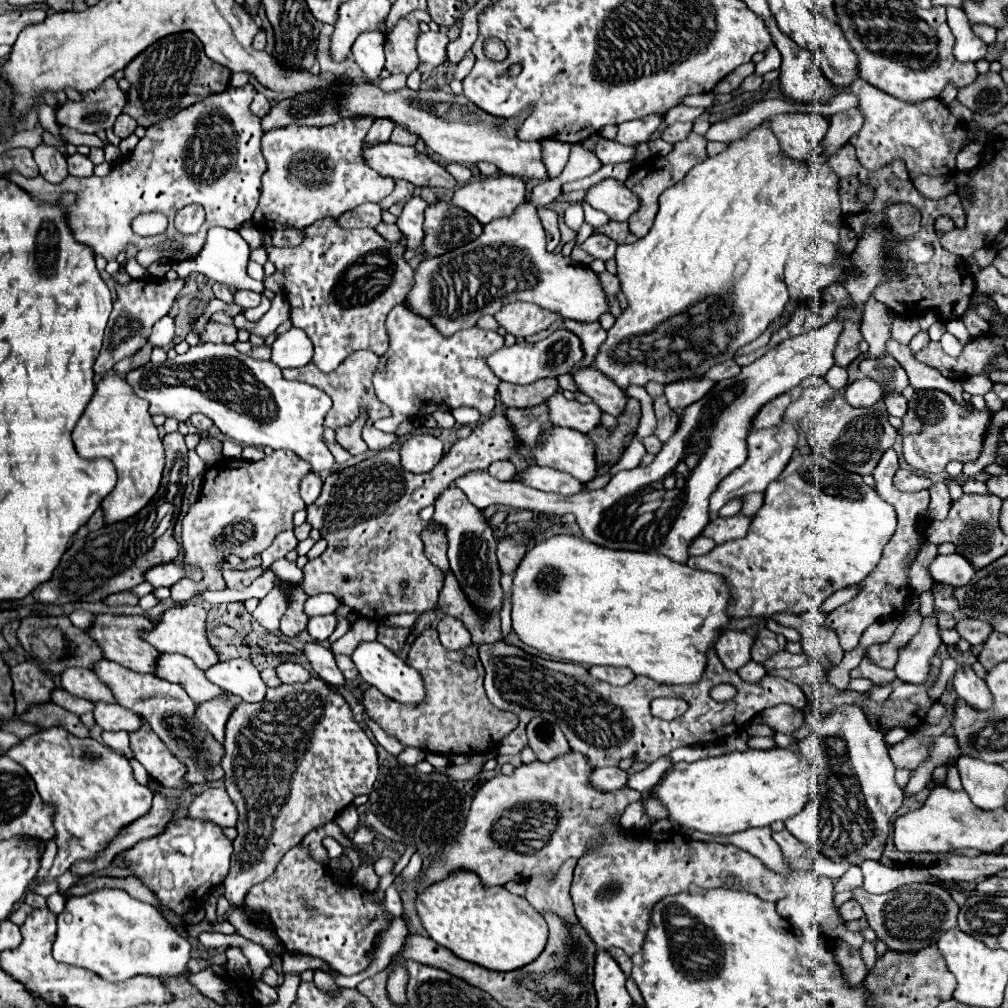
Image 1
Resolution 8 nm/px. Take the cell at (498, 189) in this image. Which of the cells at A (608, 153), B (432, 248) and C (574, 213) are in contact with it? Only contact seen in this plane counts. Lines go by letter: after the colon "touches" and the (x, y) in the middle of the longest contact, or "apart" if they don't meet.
A: apart
B: touches (467, 211)
C: apart

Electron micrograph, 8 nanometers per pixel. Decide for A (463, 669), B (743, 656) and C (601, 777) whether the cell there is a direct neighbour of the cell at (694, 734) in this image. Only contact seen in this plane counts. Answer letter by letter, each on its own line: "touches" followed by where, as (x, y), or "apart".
A: touches (493, 703)
B: touches (723, 662)
C: touches (605, 766)

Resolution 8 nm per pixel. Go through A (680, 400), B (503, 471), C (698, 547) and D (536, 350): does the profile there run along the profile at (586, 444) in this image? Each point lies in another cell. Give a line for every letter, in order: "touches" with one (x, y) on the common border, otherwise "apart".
A: apart
B: apart
C: apart
D: apart

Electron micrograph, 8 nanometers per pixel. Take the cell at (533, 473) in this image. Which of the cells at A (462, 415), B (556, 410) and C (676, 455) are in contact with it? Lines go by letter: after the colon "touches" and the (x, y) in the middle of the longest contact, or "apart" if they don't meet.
A: apart
B: apart
C: touches (549, 491)

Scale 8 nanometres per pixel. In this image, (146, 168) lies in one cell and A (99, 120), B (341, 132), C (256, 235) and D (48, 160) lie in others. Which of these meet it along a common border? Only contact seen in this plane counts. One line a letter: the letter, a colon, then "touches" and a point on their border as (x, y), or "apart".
A: apart
B: touches (261, 176)
C: touches (243, 224)
D: touches (50, 181)

